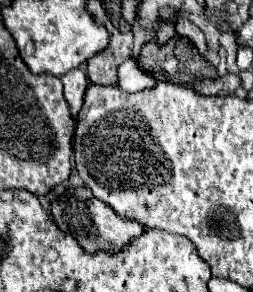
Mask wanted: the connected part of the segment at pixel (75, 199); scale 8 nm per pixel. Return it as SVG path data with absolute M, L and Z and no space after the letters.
M77 188L77 190L63 192L51 204L51 216L63 232L69 232L71 236L75 236L75 240L79 244L83 244L83 248L91 254L107 252L107 250L117 252L119 248L125 248L131 240L135 240L135 236L141 236L147 230L143 224L139 224L135 220L125 220L119 214L115 214L115 210L109 204L95 200L95 196L91 196L89 188Z

